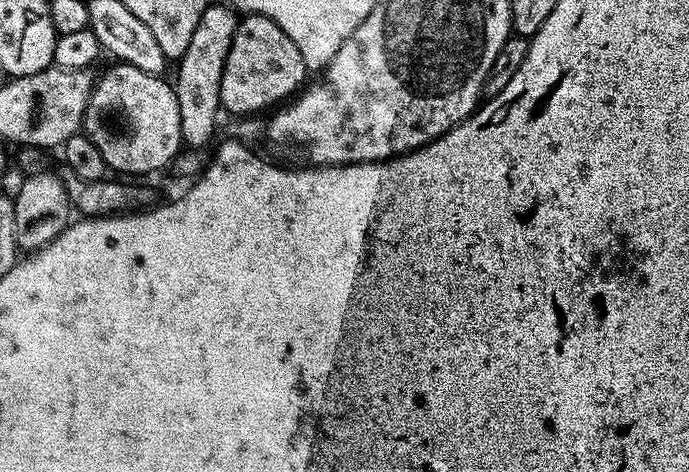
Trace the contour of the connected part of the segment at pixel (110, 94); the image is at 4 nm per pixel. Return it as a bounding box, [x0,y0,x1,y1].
[82,65,182,178]

